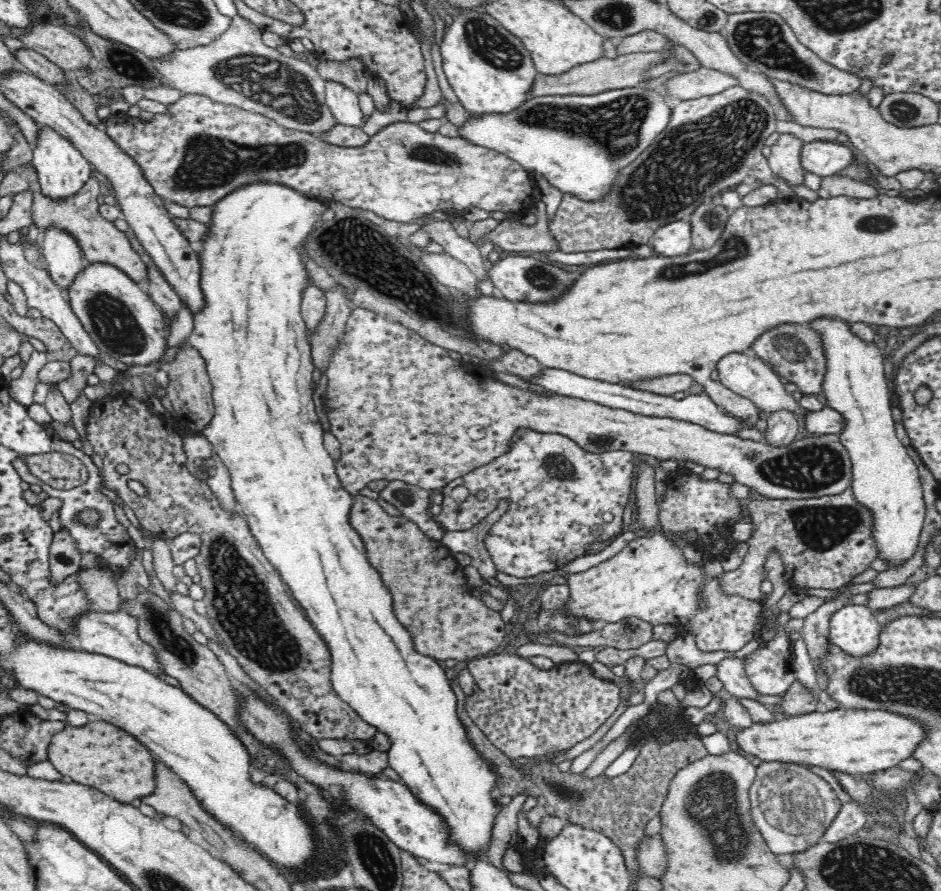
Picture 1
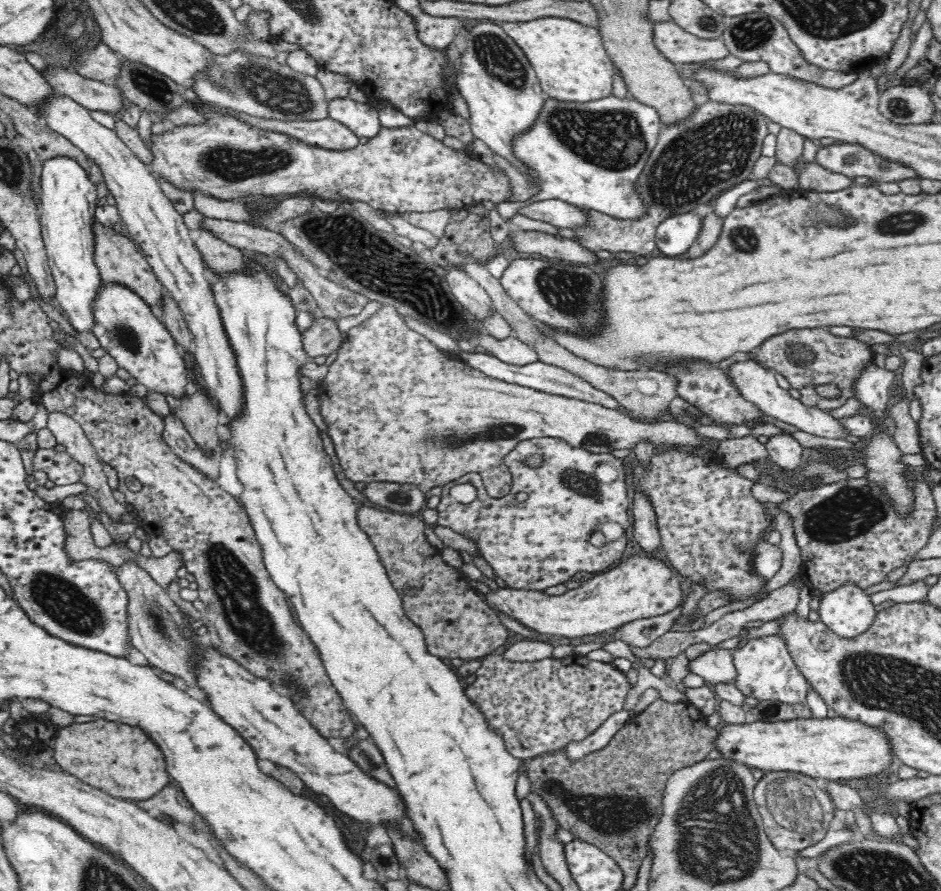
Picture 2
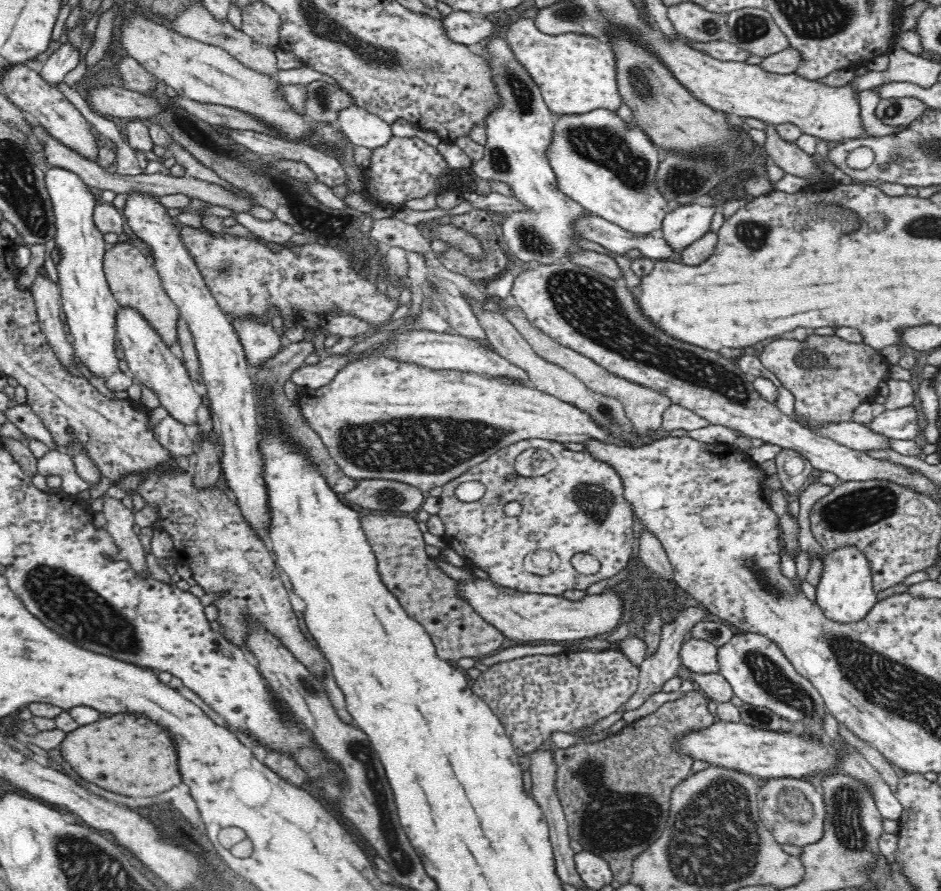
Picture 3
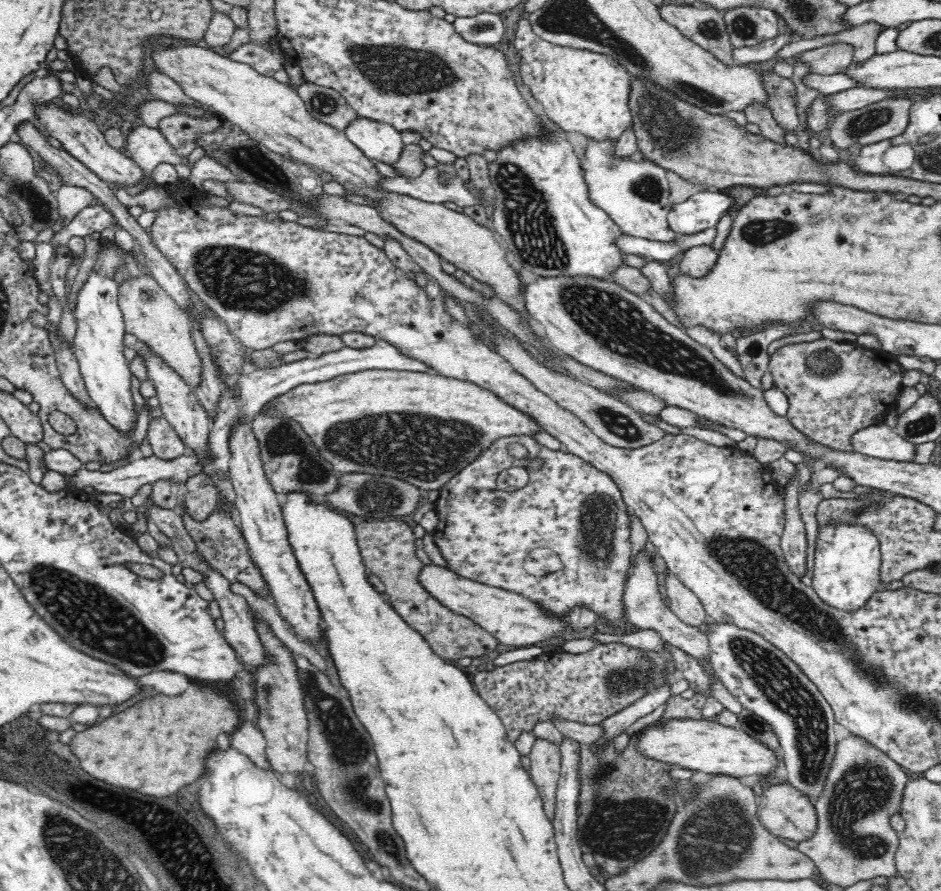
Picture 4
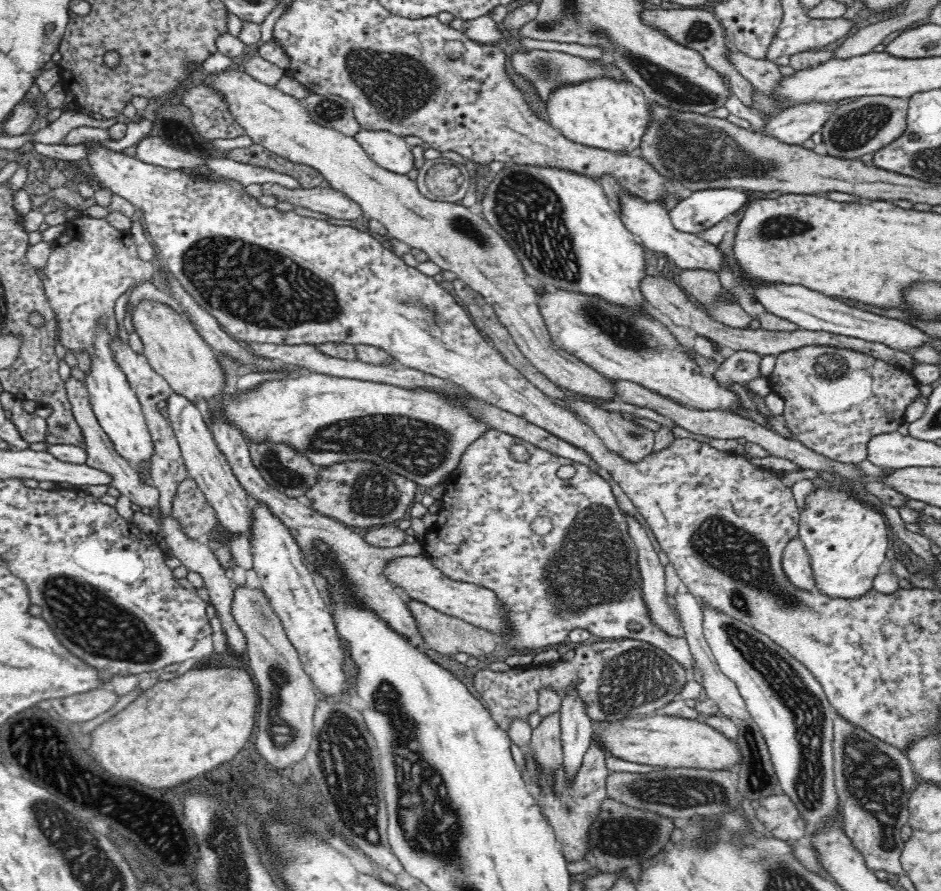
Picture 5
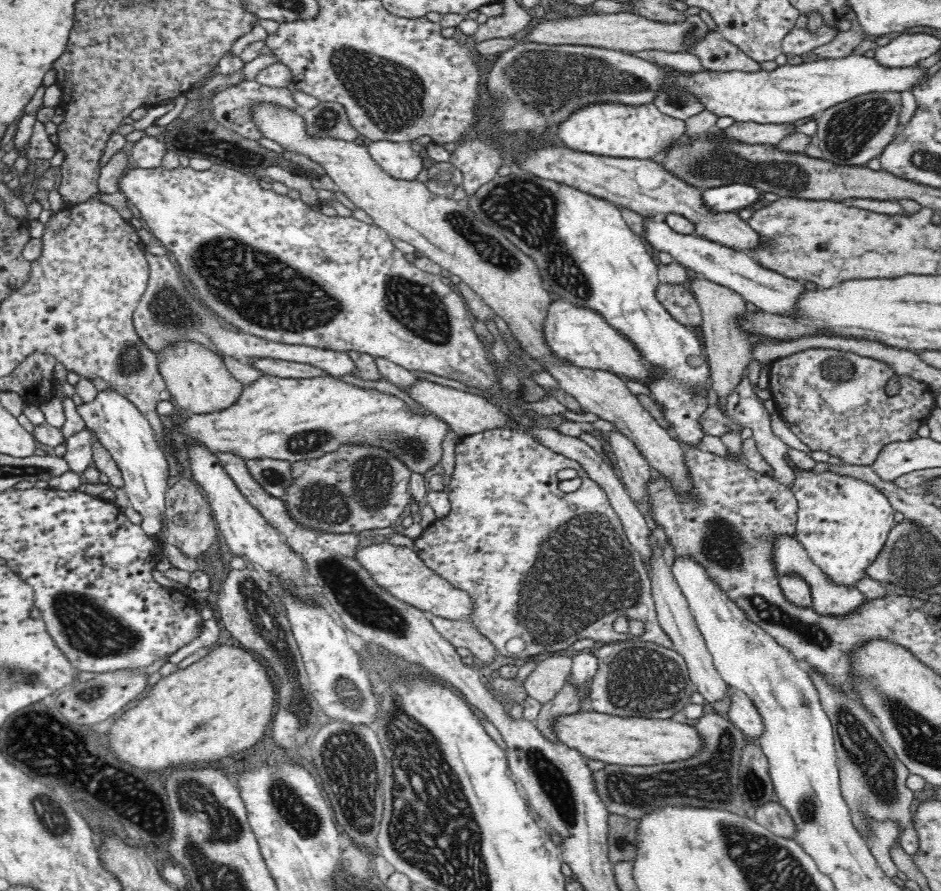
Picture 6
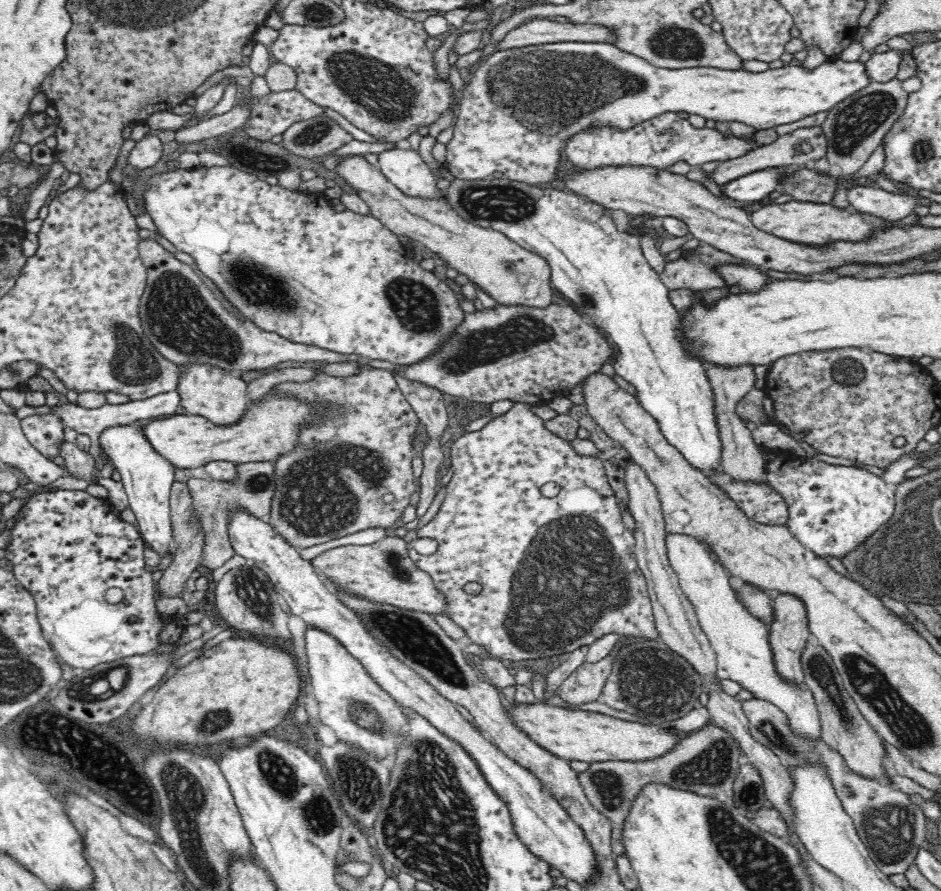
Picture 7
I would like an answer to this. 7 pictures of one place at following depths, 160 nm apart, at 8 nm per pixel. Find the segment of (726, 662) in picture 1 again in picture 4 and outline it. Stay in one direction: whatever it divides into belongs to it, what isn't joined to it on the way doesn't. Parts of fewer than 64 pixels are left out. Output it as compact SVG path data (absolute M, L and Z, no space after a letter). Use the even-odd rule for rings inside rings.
M644 549L636 559L636 564L631 568L622 590L622 606L624 620L630 625L635 624L640 628L651 628L657 630L664 643L668 643L682 652L696 659L698 663L704 664L711 658L709 638L701 628L690 626L682 622L668 607L666 600L662 599L658 591L658 576L652 568L652 562L648 558L648 552Z

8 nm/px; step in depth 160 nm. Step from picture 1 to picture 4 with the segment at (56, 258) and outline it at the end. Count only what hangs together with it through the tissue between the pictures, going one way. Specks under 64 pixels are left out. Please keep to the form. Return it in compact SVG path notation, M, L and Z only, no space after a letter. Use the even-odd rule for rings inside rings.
M93 266L76 293L72 312L76 317L73 353L79 362L85 389L104 419L118 431L128 433L135 428L138 416L134 412L132 398L133 374L123 353L126 331L123 312L118 304L118 283Z

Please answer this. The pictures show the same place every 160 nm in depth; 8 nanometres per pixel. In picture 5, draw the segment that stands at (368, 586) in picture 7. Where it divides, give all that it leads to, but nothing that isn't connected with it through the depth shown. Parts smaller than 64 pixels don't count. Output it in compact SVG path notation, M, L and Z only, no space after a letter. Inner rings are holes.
M425 555L393 559L385 566L385 573L387 579L391 580L392 585L397 587L403 595L407 594L409 598L424 602L444 615L465 620L467 623L486 629L486 631L503 638L513 635L509 614L493 590L470 582L460 582L448 578Z

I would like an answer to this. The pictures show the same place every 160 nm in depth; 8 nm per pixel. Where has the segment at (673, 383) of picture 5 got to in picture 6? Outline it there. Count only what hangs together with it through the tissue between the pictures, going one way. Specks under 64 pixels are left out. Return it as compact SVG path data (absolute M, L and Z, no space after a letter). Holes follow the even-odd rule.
M558 299L550 302L544 323L545 341L551 351L564 360L573 362L580 368L593 368L613 372L626 380L644 382L660 376L661 370L655 364L647 362L625 334L610 323L599 313L585 306L576 306L570 301Z

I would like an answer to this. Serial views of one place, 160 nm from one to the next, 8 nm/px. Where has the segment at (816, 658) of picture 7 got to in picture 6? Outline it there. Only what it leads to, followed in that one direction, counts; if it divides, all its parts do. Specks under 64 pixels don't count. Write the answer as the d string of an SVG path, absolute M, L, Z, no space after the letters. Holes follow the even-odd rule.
M810 669L809 674L833 726L841 793L849 805L854 829L867 842L873 833L872 821L890 820L898 825L902 834L908 826L912 826L912 811L916 803L914 791L906 785L906 779L910 776L909 769L886 742L876 721L872 720L856 699L846 693L838 693L818 672Z

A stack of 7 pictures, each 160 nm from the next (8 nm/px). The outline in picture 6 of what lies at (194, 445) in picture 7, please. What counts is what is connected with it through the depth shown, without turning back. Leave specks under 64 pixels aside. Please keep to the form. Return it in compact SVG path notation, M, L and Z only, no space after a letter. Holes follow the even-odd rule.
M326 373L316 378L278 378L278 376L262 375L252 384L244 385L238 401L221 412L194 414L186 420L184 426L172 428L172 444L174 448L186 448L186 441L199 442L212 453L230 452L242 459L276 459L288 463L318 460L326 452L338 450L342 444L366 444L368 447L386 449L397 460L400 460L411 474L416 472L424 476L442 461L442 443L451 430L440 416L433 413L419 415L411 411L401 398L352 385Z

